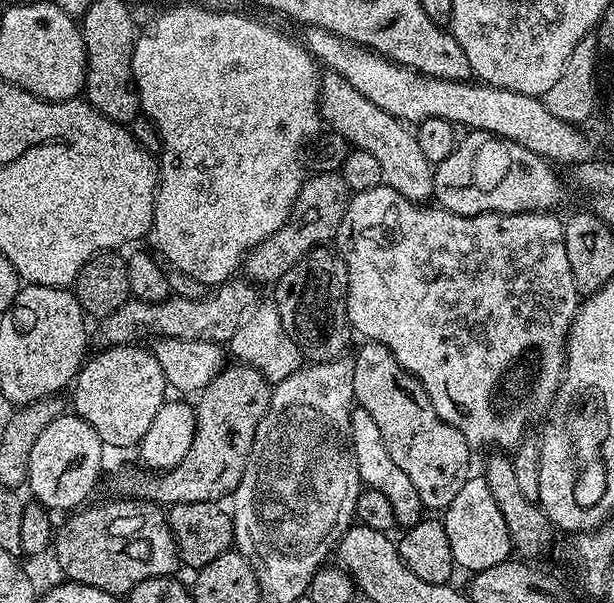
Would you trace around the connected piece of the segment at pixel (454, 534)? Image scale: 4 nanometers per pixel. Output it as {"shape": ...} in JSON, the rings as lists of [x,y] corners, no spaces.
{"shape":[[[470,477],[459,489],[455,501],[445,508],[443,522],[447,529],[447,537],[451,541],[451,553],[454,564],[468,573],[476,573],[483,569],[491,569],[491,565],[499,565],[510,558],[514,550],[513,538],[509,536],[507,521],[503,521],[503,513],[499,509],[499,501],[483,477]]]}

